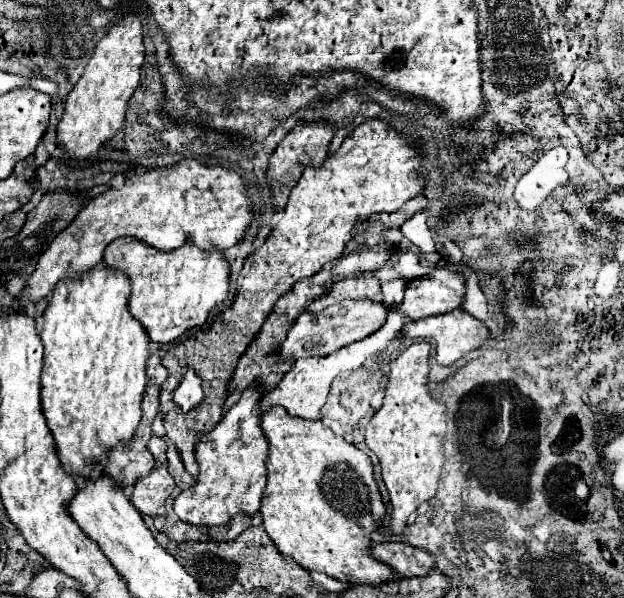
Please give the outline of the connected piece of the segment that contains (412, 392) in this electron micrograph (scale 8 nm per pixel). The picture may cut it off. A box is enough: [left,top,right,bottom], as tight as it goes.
[366,341,446,535]

